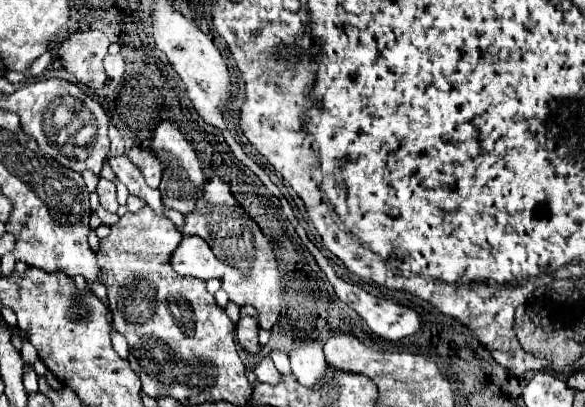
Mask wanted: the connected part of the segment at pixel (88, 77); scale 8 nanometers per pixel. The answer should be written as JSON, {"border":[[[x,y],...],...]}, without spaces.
{"border":[[[77,31],[73,35],[69,35],[61,47],[59,47],[59,59],[61,59],[61,65],[67,73],[71,73],[77,83],[89,87],[89,89],[97,89],[97,79],[95,75],[103,77],[105,71],[103,71],[103,57],[107,55],[107,47],[109,47],[109,39],[101,33],[101,31]]]}

